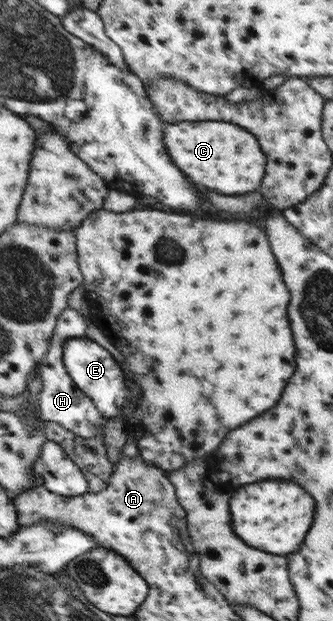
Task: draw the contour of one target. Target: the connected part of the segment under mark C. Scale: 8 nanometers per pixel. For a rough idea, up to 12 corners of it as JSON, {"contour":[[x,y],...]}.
{"contour":[[228,121],[165,124],[163,143],[190,182],[257,191],[265,156]]}

